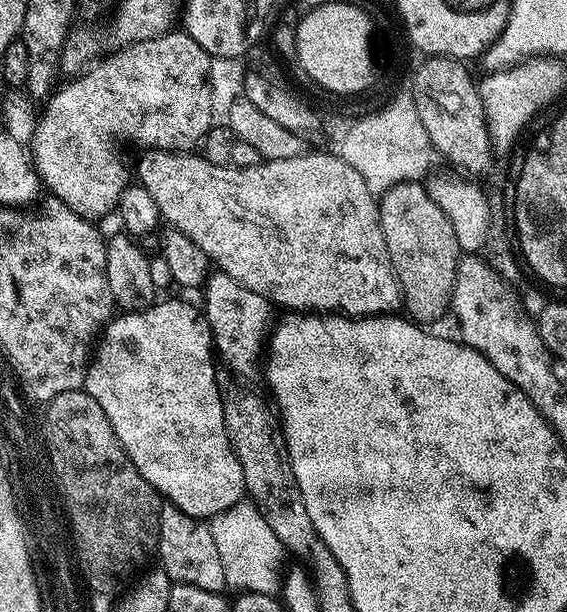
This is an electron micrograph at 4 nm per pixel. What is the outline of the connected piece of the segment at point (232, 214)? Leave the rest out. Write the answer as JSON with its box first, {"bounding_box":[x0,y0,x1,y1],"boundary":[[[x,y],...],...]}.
{"bounding_box":[137,151,399,317],"boundary":[[[186,151],[143,153],[137,180],[156,199],[161,220],[188,235],[215,270],[227,273],[248,291],[264,295],[271,306],[284,305],[288,311],[333,311],[348,317],[386,315],[399,308],[398,280],[388,259],[378,201],[368,183],[337,152],[299,152],[288,159],[263,160],[258,163],[262,165],[243,169],[234,169],[233,164],[213,165],[201,155],[190,157],[194,155]]]}

